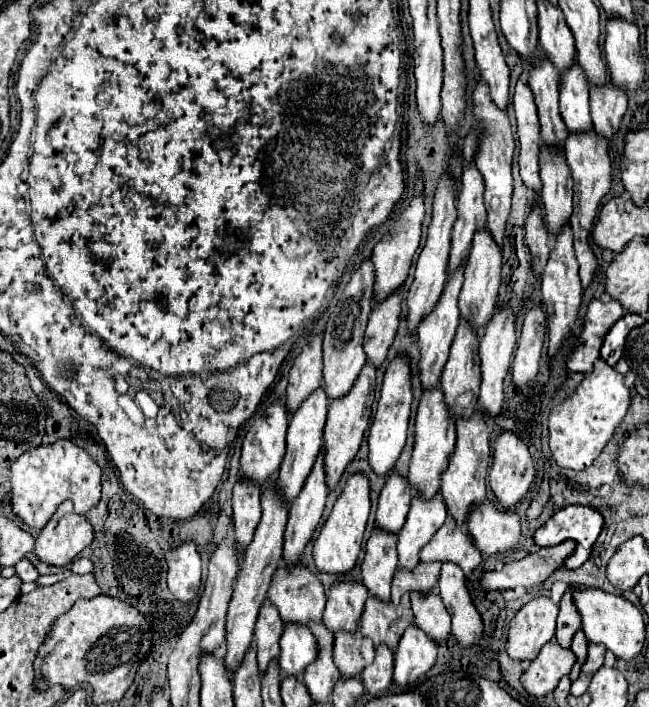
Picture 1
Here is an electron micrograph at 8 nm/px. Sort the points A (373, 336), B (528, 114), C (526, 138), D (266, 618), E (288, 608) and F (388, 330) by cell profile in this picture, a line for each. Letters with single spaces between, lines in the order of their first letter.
A F
B C
D
E

